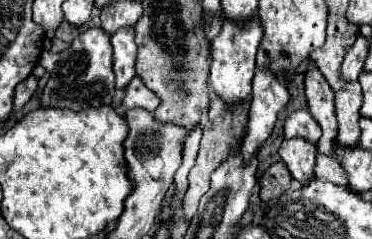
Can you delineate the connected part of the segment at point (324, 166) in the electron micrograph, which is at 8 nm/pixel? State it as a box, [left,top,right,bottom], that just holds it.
[314,153,348,187]

